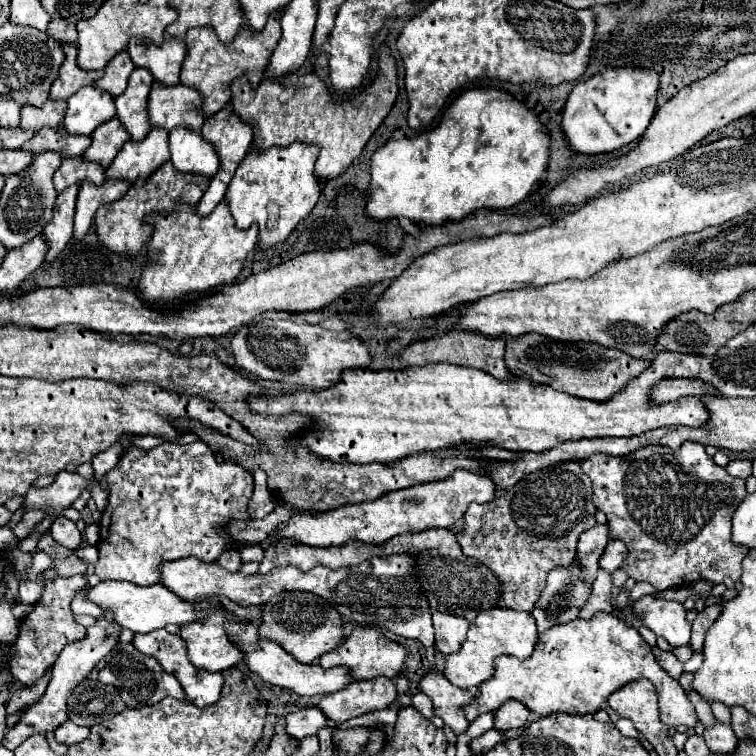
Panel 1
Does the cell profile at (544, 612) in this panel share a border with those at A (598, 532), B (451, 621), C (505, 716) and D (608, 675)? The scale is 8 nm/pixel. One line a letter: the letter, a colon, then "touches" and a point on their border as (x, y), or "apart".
A: touches (583, 573)
B: apart
C: apart
D: touches (558, 624)

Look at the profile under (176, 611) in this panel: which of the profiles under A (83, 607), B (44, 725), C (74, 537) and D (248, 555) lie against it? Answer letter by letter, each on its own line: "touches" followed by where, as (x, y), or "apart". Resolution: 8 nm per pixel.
A: touches (94, 602)
B: touches (114, 618)
C: apart
D: apart

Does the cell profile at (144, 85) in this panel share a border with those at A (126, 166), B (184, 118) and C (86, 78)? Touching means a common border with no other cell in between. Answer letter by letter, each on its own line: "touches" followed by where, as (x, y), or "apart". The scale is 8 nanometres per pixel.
A: touches (142, 138)
B: touches (146, 107)
C: apart

